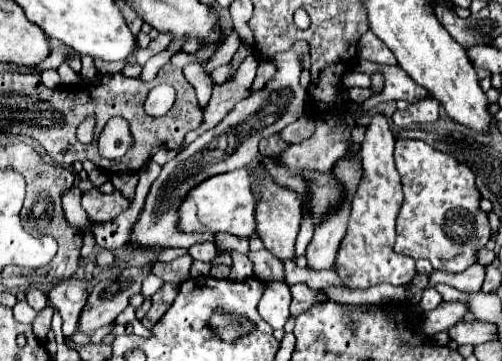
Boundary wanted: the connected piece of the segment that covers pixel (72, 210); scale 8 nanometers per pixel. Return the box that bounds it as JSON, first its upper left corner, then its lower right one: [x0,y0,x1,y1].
[63,187,91,231]

